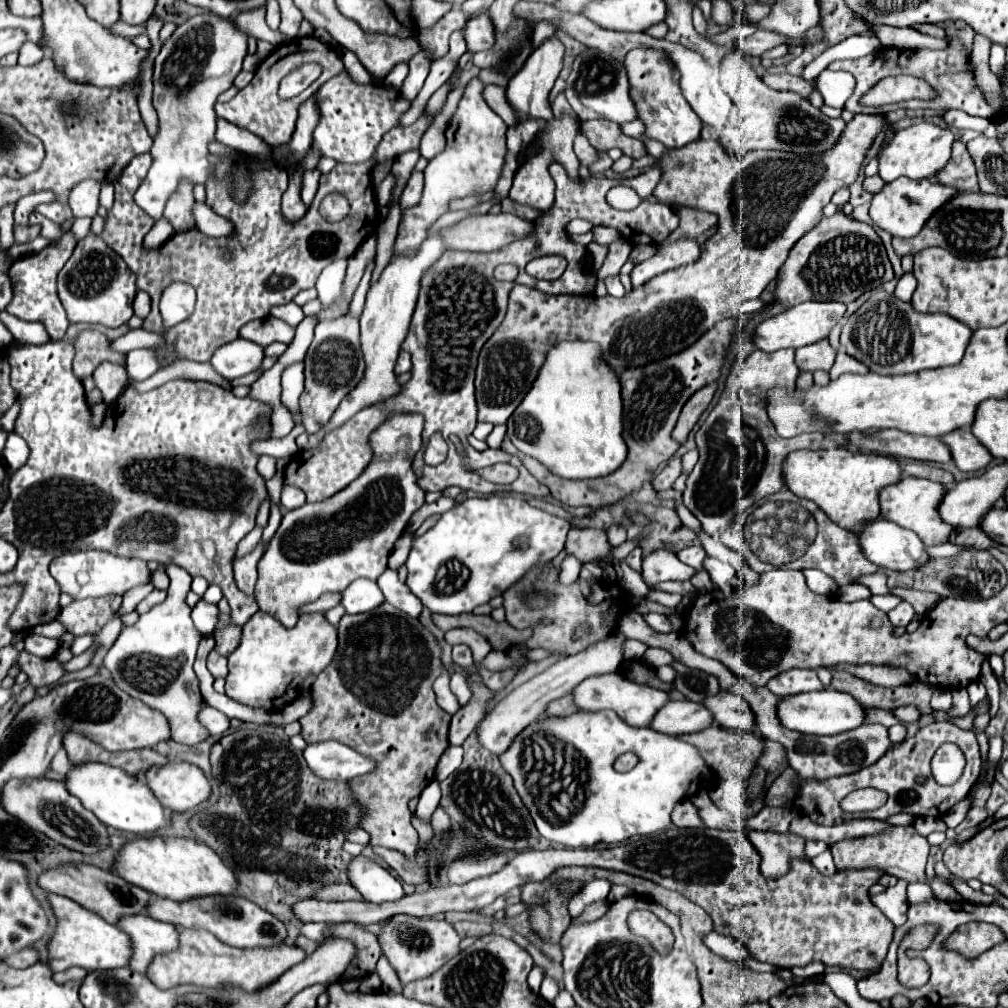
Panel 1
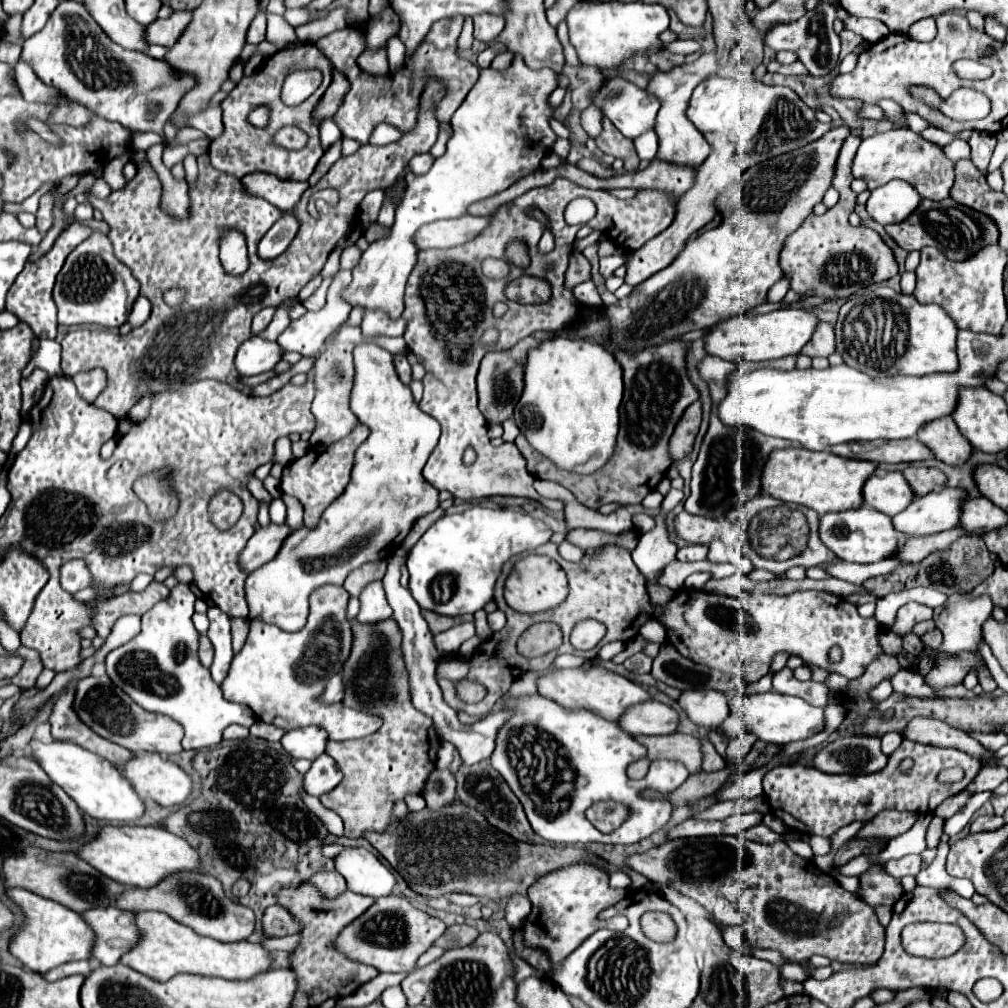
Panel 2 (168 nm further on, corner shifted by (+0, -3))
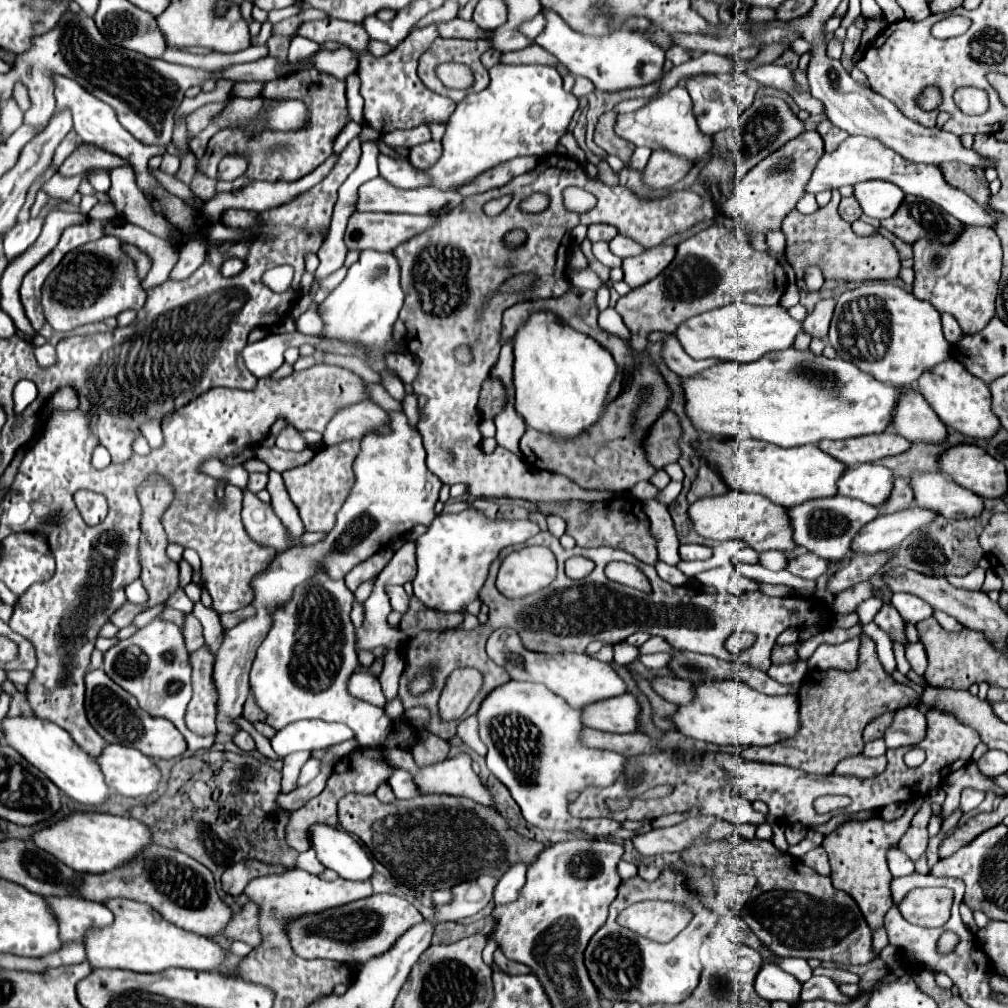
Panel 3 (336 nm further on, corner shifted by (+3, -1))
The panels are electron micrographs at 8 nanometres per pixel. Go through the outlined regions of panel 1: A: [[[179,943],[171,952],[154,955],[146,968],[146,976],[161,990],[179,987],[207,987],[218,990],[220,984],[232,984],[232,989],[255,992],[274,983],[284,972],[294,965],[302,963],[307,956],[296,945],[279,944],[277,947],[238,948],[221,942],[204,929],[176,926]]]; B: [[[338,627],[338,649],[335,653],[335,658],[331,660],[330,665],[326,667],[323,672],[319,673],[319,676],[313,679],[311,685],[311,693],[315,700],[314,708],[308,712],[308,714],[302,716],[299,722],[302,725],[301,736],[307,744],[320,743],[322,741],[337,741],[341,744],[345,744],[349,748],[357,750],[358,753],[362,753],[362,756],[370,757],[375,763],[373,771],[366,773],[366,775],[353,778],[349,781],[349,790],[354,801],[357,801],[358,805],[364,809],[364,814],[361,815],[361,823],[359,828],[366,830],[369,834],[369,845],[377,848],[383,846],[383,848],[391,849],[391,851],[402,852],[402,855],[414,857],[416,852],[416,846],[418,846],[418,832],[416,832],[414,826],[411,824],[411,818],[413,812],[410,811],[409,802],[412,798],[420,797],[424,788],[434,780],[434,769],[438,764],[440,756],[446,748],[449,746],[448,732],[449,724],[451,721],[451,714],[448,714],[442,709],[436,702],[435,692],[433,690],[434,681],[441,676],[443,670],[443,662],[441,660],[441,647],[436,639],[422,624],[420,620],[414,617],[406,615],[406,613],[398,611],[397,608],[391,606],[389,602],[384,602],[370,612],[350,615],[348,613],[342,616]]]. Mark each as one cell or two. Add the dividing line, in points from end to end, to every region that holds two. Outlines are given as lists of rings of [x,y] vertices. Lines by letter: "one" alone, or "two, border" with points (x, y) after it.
A: one
B: one

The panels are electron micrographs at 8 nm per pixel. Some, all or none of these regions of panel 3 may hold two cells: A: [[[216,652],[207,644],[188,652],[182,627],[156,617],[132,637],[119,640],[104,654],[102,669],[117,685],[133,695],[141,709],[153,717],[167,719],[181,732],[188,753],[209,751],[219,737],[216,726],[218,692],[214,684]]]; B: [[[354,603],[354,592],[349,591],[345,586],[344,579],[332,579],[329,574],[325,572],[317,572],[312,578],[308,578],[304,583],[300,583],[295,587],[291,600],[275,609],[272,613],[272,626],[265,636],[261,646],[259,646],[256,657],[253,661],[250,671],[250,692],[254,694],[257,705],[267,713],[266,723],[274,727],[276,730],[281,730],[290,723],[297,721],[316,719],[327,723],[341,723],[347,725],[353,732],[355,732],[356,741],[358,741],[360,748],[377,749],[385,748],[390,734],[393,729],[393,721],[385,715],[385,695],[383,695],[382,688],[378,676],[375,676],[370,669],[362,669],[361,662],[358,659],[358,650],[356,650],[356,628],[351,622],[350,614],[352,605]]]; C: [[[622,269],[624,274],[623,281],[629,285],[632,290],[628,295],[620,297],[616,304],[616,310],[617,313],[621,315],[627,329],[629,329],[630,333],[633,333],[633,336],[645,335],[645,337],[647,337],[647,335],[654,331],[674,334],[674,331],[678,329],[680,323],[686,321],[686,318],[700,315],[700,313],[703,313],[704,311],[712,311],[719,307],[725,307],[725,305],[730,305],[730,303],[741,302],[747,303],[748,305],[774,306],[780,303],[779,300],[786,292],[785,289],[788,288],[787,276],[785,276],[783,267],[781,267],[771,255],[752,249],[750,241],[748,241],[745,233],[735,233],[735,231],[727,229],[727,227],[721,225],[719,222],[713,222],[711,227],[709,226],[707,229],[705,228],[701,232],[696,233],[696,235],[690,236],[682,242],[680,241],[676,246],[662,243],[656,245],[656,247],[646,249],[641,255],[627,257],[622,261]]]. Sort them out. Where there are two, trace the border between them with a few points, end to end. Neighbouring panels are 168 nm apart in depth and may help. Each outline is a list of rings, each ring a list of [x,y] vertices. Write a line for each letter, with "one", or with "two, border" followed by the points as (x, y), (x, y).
A: two, border (189, 652), (191, 696), (186, 704), (184, 722), (190, 730), (202, 736), (216, 738)
B: two, border (361, 669), (357, 670), (349, 678), (347, 689), (354, 696), (382, 709)
C: two, border (676, 246), (674, 256), (659, 274), (632, 289)

